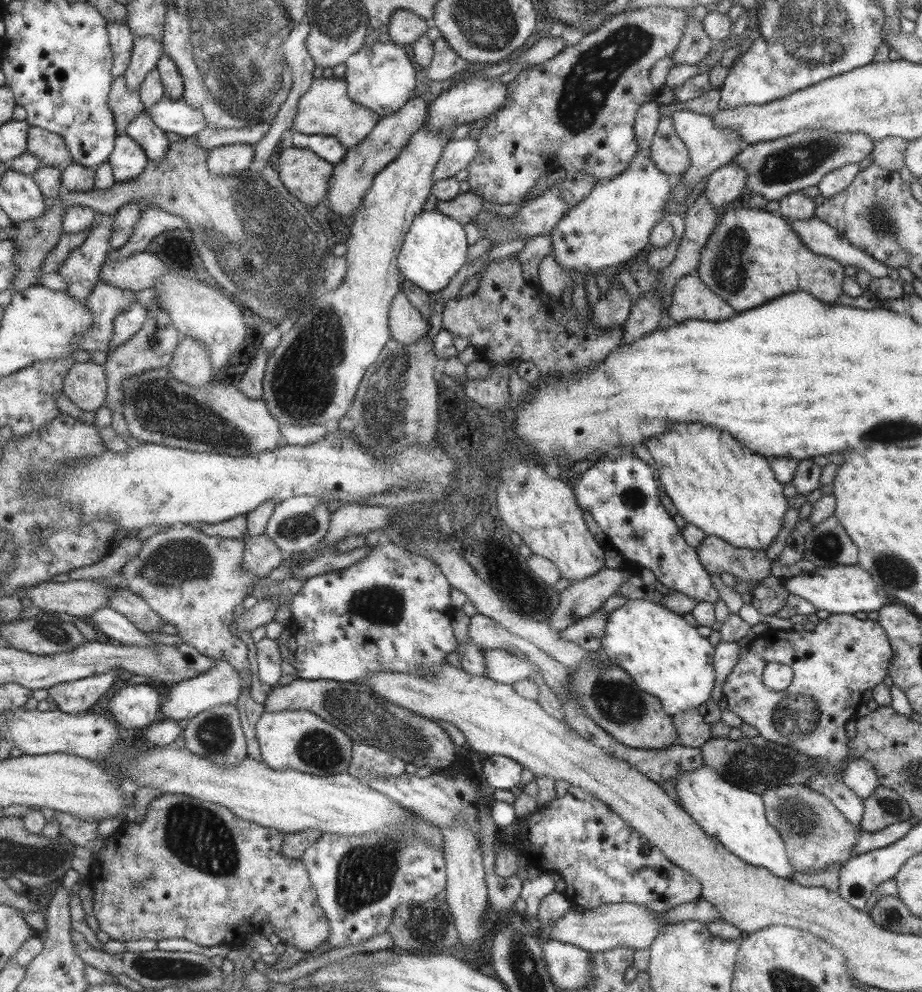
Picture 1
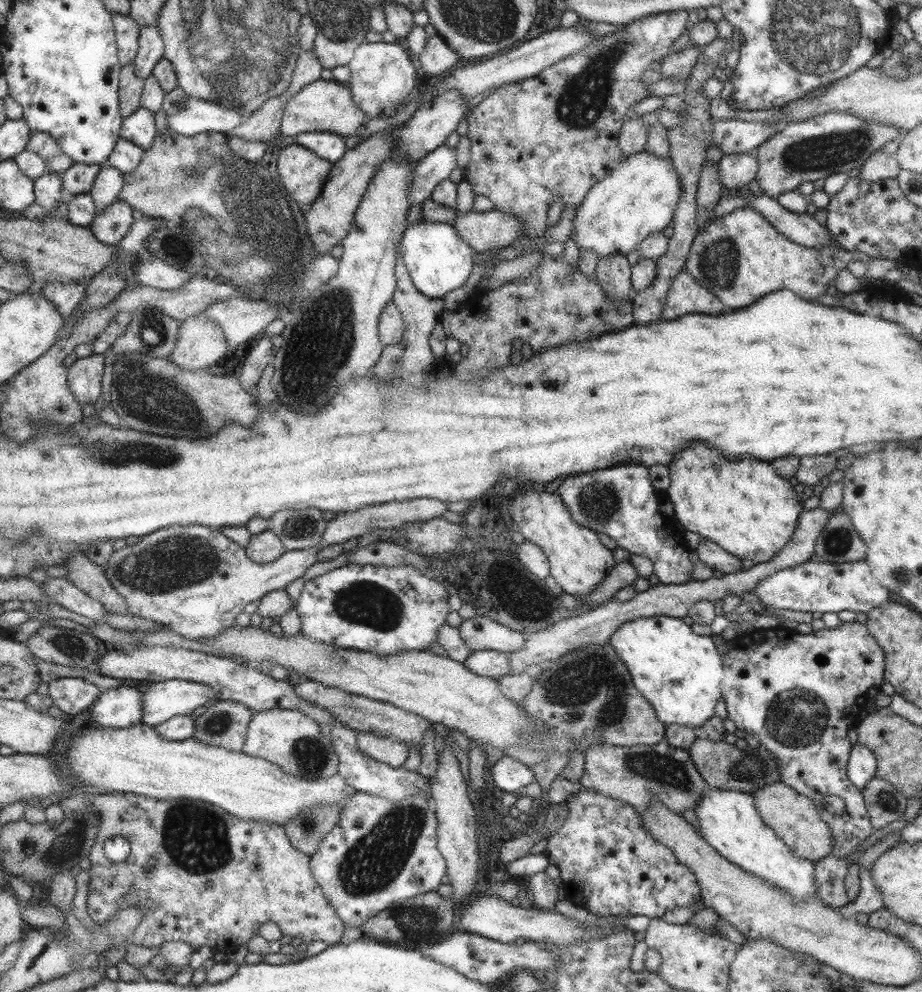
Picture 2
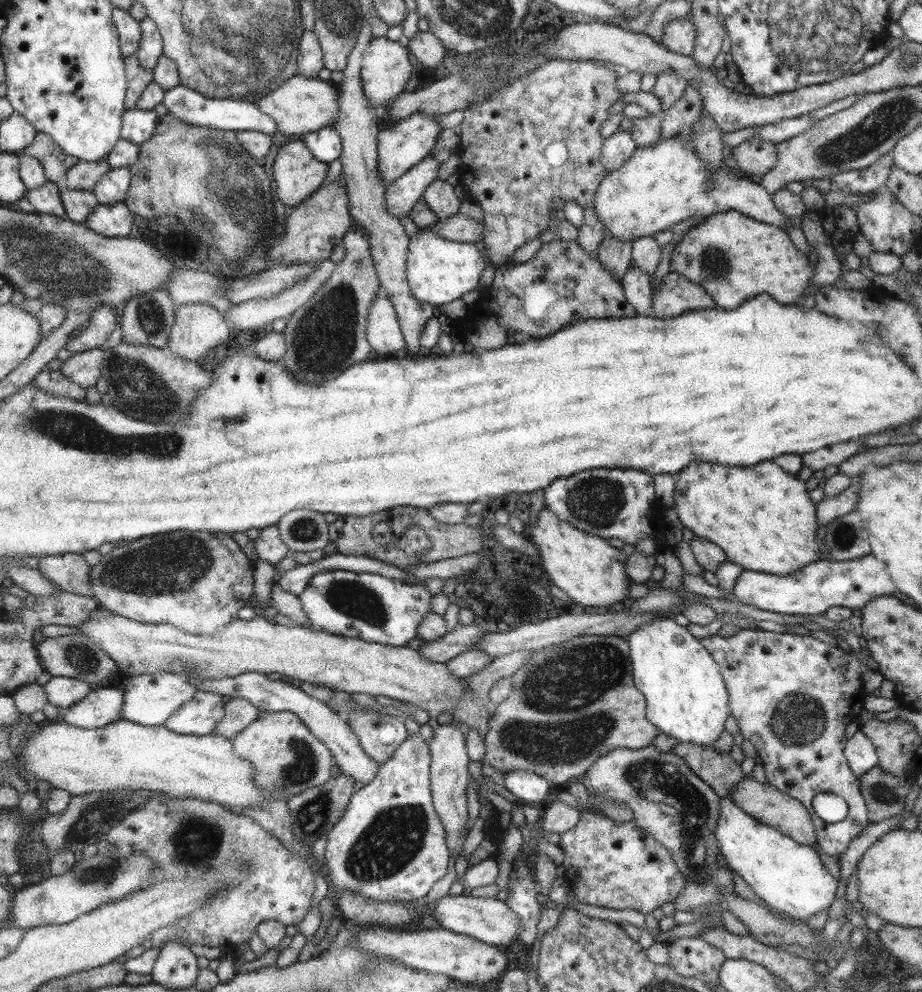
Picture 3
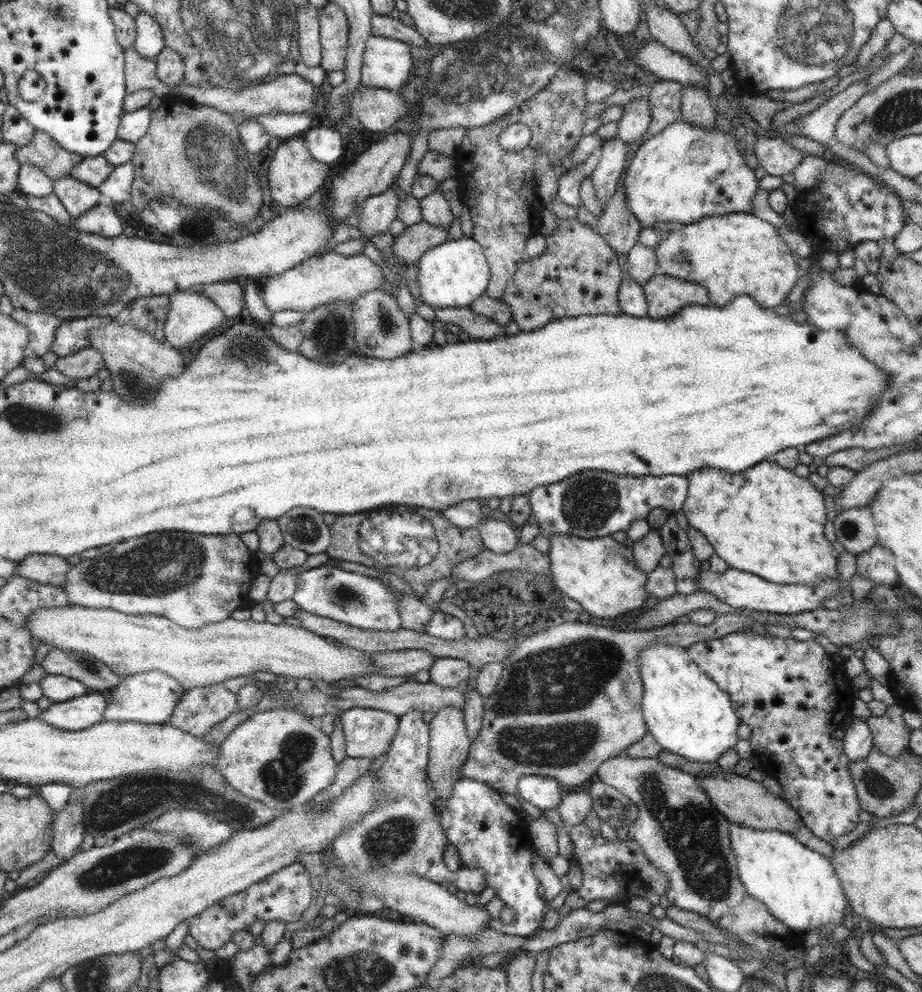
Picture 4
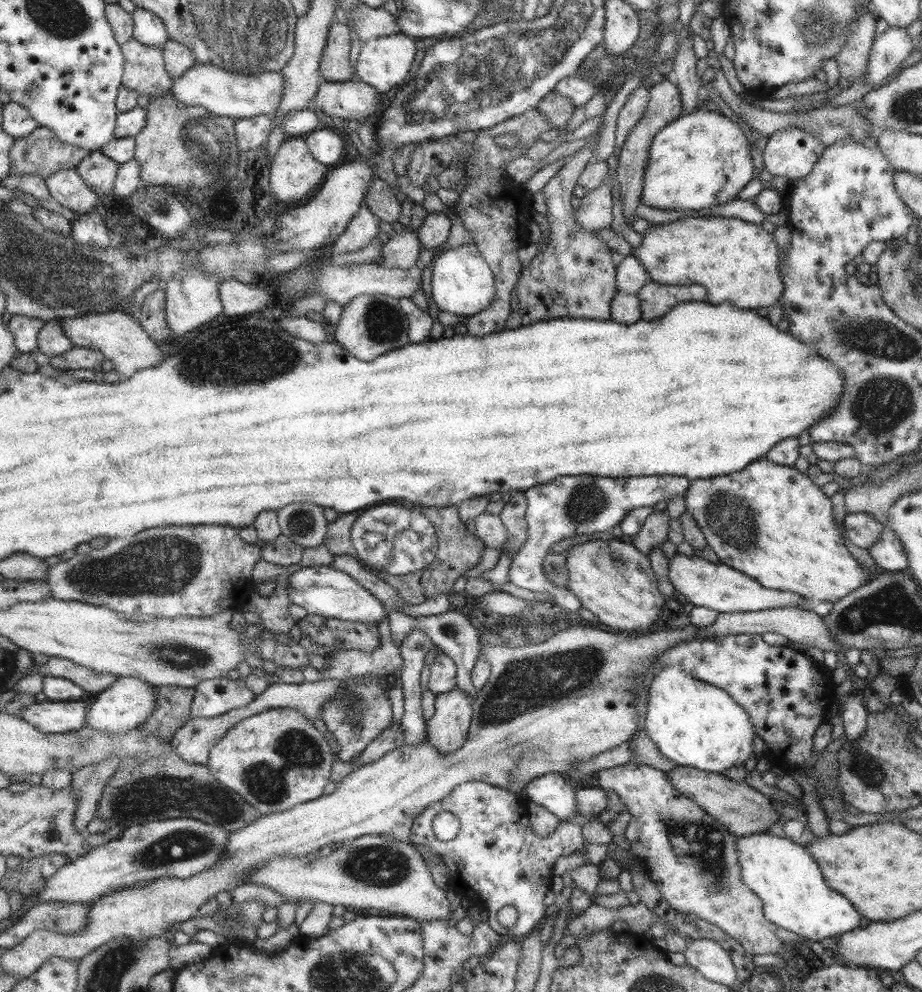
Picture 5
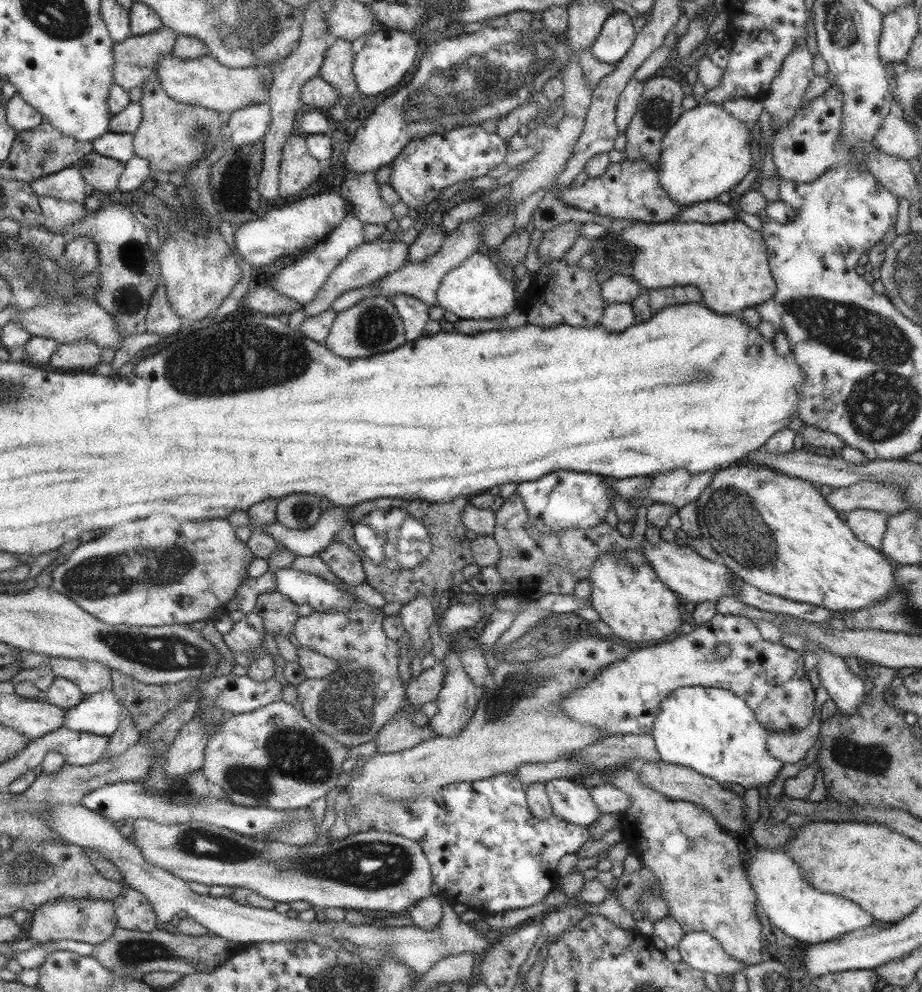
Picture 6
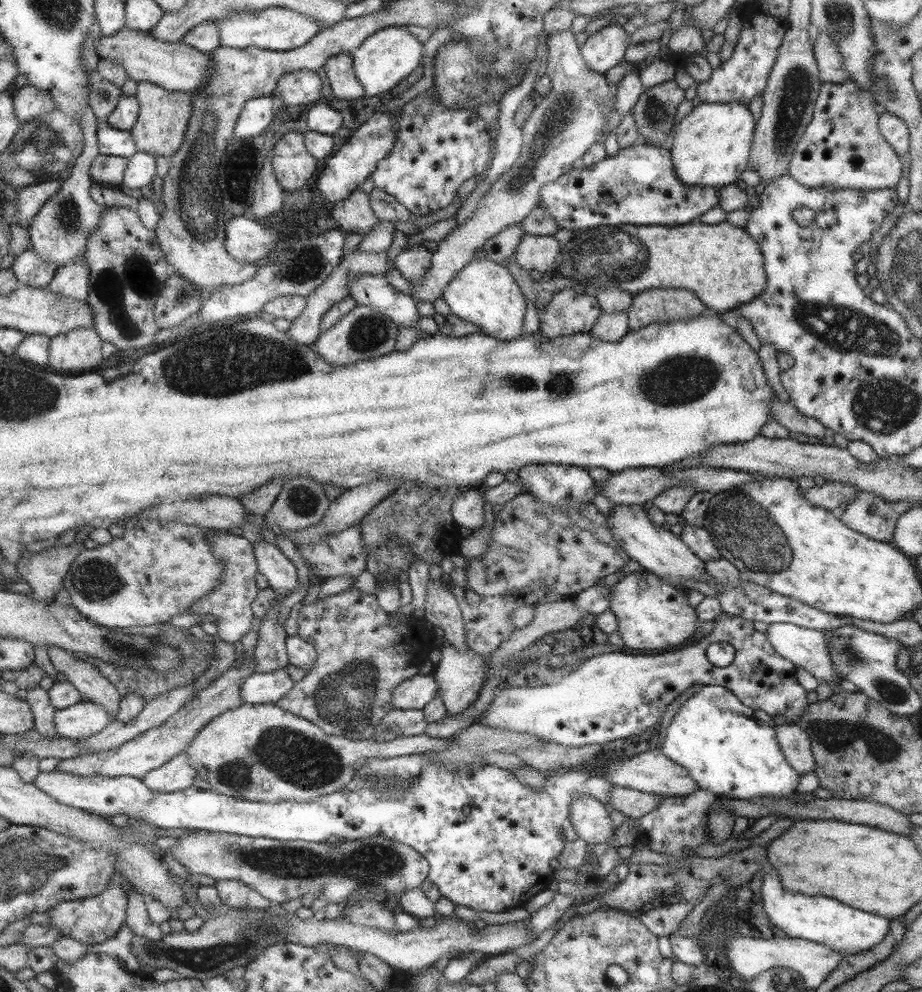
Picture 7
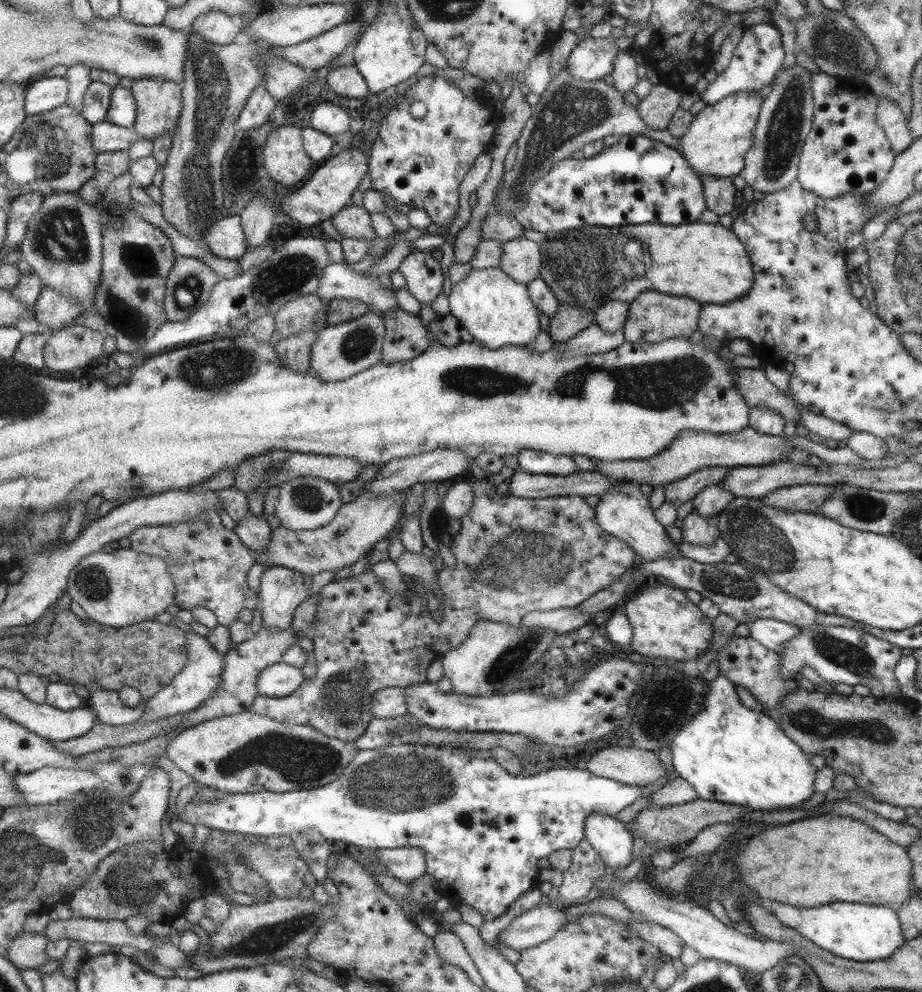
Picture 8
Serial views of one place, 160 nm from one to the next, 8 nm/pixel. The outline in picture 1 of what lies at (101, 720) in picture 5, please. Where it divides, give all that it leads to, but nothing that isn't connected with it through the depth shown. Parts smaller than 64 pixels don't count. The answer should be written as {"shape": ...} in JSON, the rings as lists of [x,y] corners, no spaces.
{"shape":[[[215,659],[214,666],[201,676],[193,679],[185,680],[179,685],[173,685],[169,690],[169,694],[165,697],[162,704],[161,719],[185,720],[192,719],[205,712],[205,710],[213,708],[221,704],[237,704],[239,696],[241,696],[241,687],[243,679],[239,677],[239,672],[235,672],[233,667],[229,667],[229,663],[223,659]]]}

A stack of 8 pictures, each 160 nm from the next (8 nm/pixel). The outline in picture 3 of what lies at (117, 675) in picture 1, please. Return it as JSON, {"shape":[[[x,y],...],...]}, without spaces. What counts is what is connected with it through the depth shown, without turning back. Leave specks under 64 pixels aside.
{"shape":[[[51,677],[44,686],[49,696],[49,703],[59,710],[79,704],[96,689],[95,686],[81,679],[68,677]]]}

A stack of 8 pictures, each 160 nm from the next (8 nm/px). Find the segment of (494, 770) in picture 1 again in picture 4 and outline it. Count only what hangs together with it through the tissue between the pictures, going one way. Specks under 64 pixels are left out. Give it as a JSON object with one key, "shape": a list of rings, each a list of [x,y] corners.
{"shape":[[[525,775],[517,782],[519,796],[541,811],[560,805],[563,795],[560,786],[554,778],[539,775]]]}

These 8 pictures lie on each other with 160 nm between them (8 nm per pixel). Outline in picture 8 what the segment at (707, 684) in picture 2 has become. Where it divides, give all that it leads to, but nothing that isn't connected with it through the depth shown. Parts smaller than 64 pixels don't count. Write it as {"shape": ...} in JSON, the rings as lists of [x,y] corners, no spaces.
{"shape":[[[721,674],[708,684],[703,708],[687,726],[679,730],[668,747],[673,769],[703,800],[738,804],[751,811],[791,809],[805,802],[814,792],[817,771],[809,764],[810,756],[801,750],[774,719],[759,710],[741,705],[734,684]]]}

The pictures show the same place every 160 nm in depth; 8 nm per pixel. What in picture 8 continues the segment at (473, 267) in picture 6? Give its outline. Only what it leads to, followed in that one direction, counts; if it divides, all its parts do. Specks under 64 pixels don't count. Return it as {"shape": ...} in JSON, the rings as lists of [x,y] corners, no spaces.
{"shape":[[[499,268],[471,269],[463,280],[451,286],[447,298],[448,313],[472,334],[474,342],[489,350],[533,344],[533,338],[539,334],[537,310],[525,292],[525,285],[515,282]]]}

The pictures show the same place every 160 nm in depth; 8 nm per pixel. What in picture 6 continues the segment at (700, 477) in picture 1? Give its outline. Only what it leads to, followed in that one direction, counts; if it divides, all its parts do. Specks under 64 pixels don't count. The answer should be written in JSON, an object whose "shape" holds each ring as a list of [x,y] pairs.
{"shape":[[[741,463],[733,464],[725,468],[718,469],[711,479],[710,485],[704,488],[695,500],[698,513],[698,525],[701,527],[703,535],[712,546],[712,549],[720,556],[721,564],[729,567],[730,572],[740,576],[747,584],[775,596],[827,608],[827,610],[843,613],[845,611],[857,611],[869,606],[882,598],[886,598],[893,589],[893,566],[889,564],[886,555],[881,550],[871,548],[867,543],[861,542],[851,530],[847,530],[846,522],[841,522],[833,507],[821,498],[821,494],[804,479],[793,478],[787,474],[781,474],[775,470],[769,470],[765,466],[756,464]]]}

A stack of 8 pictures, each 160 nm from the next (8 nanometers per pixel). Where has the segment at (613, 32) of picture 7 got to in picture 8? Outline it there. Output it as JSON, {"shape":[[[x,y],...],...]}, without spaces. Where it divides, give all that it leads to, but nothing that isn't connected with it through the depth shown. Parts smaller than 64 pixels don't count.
{"shape":[[[585,37],[569,52],[564,68],[583,82],[599,80],[610,74],[617,52],[619,49],[613,44],[611,37]]]}

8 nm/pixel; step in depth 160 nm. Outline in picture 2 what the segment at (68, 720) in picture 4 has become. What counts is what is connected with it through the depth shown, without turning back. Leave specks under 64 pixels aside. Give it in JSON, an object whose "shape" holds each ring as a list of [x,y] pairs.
{"shape":[[[129,686],[104,691],[89,709],[90,720],[105,728],[126,729],[142,722],[143,692]]]}

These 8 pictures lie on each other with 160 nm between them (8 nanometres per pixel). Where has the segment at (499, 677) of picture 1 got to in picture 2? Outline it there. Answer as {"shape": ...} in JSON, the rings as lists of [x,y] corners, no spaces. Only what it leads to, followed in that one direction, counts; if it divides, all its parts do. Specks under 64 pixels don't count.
{"shape":[[[477,650],[465,658],[462,666],[474,672],[475,675],[482,675],[492,679],[509,675],[509,659],[507,654],[493,650]]]}

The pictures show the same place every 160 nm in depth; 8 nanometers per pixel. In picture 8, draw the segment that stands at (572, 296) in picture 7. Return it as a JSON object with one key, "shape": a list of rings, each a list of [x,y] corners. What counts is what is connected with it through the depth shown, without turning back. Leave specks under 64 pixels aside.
{"shape":[[[558,303],[559,307],[550,319],[548,333],[553,343],[569,341],[575,334],[594,324],[593,310]]]}

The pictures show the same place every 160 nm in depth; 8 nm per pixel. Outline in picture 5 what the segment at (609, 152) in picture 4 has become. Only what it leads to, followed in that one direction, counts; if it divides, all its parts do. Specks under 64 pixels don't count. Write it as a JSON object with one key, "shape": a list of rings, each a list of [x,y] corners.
{"shape":[[[607,172],[607,177],[603,179],[603,183],[592,191],[586,191],[585,196],[581,198],[579,208],[574,211],[575,223],[582,227],[582,230],[587,230],[595,233],[601,228],[609,227],[612,222],[610,178]]]}

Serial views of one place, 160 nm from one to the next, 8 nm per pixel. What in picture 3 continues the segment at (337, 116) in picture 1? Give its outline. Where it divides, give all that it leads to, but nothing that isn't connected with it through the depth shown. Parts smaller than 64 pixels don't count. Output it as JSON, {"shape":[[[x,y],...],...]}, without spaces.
{"shape":[[[295,74],[289,80],[282,82],[273,92],[258,98],[254,103],[263,114],[270,115],[274,119],[277,132],[286,136],[287,134],[303,136],[333,125],[334,118],[338,114],[338,91],[331,82]]]}

